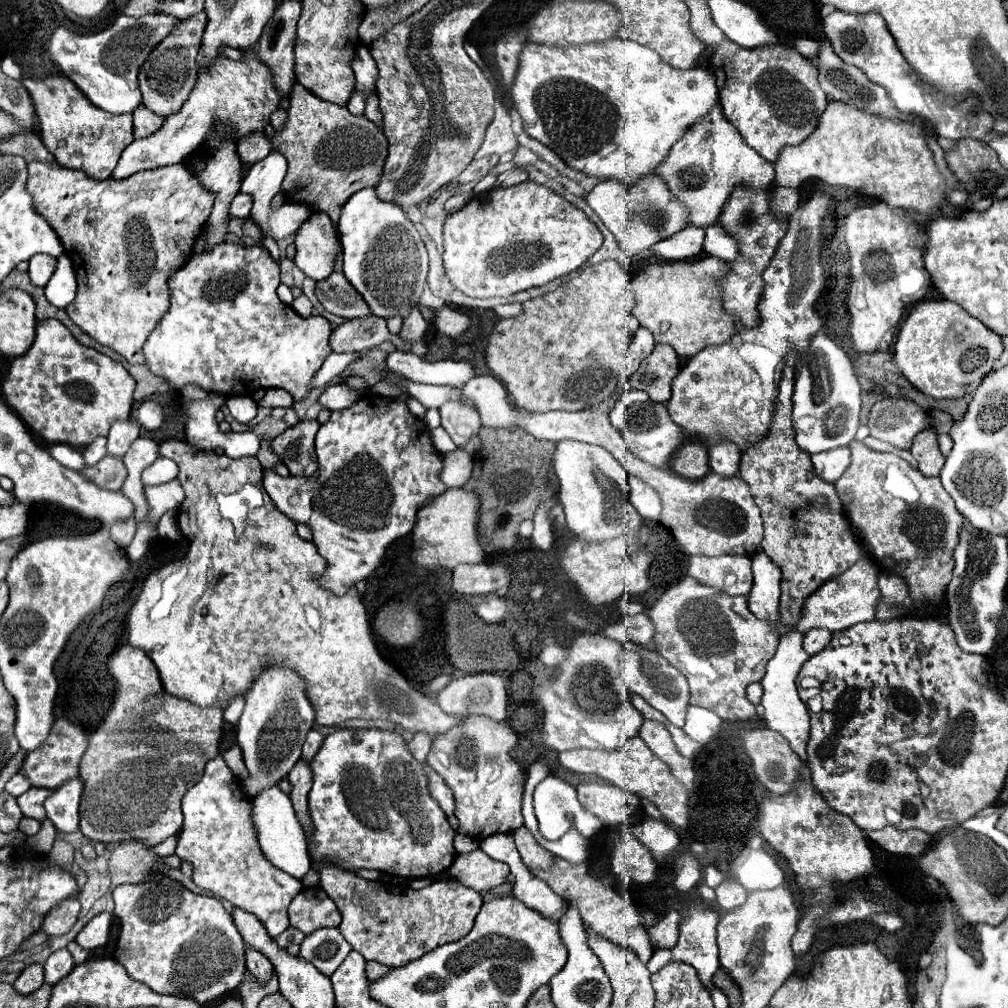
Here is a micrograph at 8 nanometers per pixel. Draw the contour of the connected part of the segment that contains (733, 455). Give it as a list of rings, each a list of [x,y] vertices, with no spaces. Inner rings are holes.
[[[730,443],[714,445],[714,447],[710,447],[708,457],[710,457],[710,469],[714,473],[726,475],[726,477],[732,477],[738,473],[738,465],[740,465],[738,447],[732,447]]]

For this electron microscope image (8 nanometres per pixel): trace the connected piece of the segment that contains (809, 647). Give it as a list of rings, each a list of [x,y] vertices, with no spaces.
[[[812,629],[806,633],[804,637],[804,649],[812,655],[816,655],[818,651],[822,651],[832,639],[832,633],[828,629]]]

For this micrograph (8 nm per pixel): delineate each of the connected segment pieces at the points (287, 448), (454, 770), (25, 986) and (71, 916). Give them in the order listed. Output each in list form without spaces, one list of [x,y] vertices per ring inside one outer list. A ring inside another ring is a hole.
[[[298,421],[272,441],[272,453],[282,459],[294,477],[310,477],[318,469],[318,457],[314,451],[318,429],[318,421]]]
[[[484,715],[462,717],[460,725],[454,725],[432,741],[428,765],[454,791],[456,817],[460,821],[458,833],[484,839],[494,833],[514,833],[524,825],[522,799],[526,769],[512,757],[516,745],[518,735],[508,723],[492,721]]]
[[[30,963],[26,965],[26,969],[20,973],[20,977],[16,979],[14,987],[18,993],[32,993],[36,991],[40,985],[44,983],[44,967],[40,963]]]
[[[66,899],[58,907],[52,907],[44,919],[42,931],[48,935],[64,935],[76,923],[80,911],[80,903],[76,899]]]

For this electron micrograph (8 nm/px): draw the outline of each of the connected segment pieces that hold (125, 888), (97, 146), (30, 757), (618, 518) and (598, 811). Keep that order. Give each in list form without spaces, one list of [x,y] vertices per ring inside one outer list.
[[[152,873],[146,883],[120,885],[114,889],[114,915],[120,919],[120,937],[114,959],[124,965],[134,981],[148,985],[156,993],[174,997],[192,997],[198,1003],[214,1001],[234,991],[246,979],[246,945],[236,931],[230,913],[216,897],[194,895],[180,883]]]
[[[50,75],[46,79],[24,79],[24,87],[28,89],[36,117],[40,123],[40,137],[46,149],[56,157],[58,165],[68,169],[80,169],[90,179],[106,179],[112,175],[120,153],[134,141],[132,135],[132,115],[114,115],[96,109],[72,81],[64,75]]]
[[[56,719],[46,743],[26,755],[26,759],[22,763],[22,771],[34,787],[58,789],[62,783],[70,781],[70,777],[78,777],[80,759],[82,759],[86,747],[88,747],[88,737],[80,727],[76,727],[68,719]]]
[[[572,441],[572,453],[564,453],[564,461],[558,461],[554,471],[560,481],[558,497],[566,513],[566,525],[576,537],[592,543],[616,537],[638,539],[644,521],[630,503],[628,475],[612,453],[598,445]]]
[[[582,783],[576,789],[582,807],[594,813],[604,825],[626,823],[640,805],[640,797],[612,783]]]

